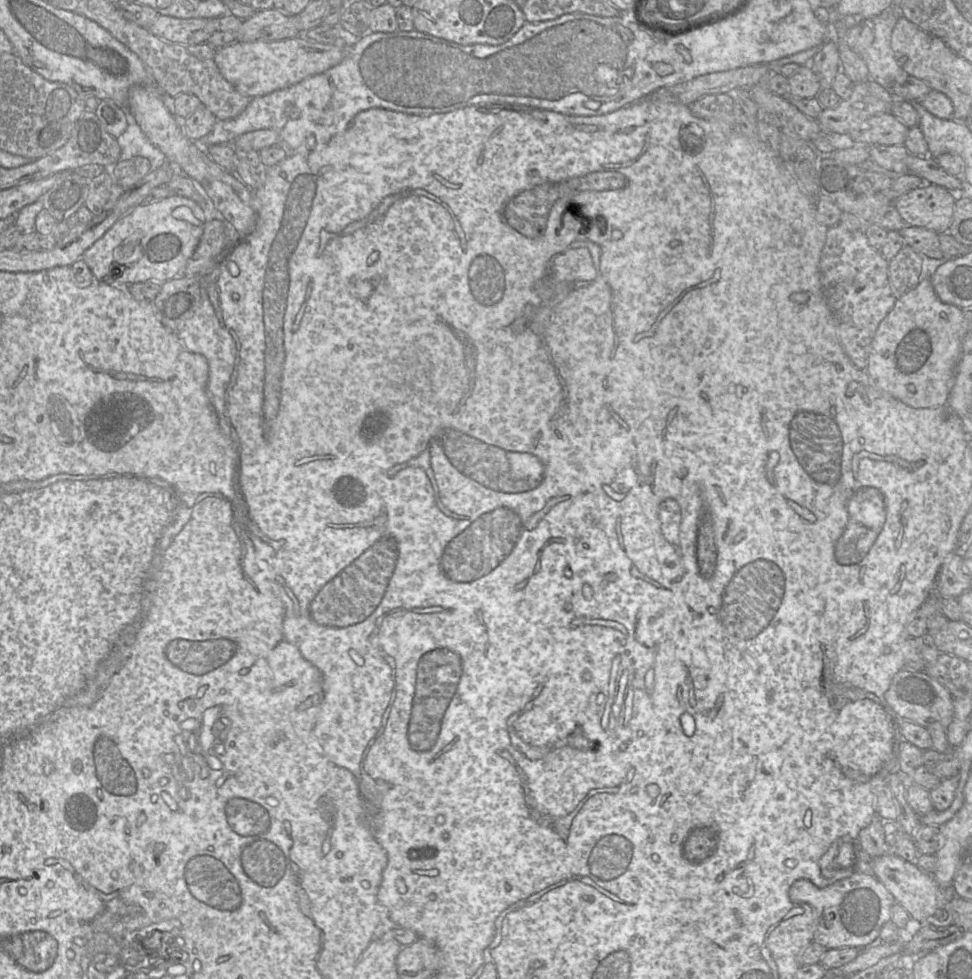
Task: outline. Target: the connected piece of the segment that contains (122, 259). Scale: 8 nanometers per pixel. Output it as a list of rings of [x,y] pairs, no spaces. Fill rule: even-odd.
[[[171,195],[152,204],[141,204],[128,211],[90,248],[82,259],[92,271],[95,282],[112,286],[129,285],[138,282],[156,281],[164,283],[182,275],[189,258],[193,255],[204,231],[206,218],[202,207],[193,200]],[[124,267],[124,271],[115,275],[114,268]]]

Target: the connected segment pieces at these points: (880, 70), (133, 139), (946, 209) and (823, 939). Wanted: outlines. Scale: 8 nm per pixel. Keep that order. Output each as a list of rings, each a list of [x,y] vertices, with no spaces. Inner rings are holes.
[[[893,4],[890,8],[884,10],[881,14],[874,17],[872,20],[865,20],[863,22],[870,22],[870,25],[874,33],[874,41],[871,46],[866,49],[861,57],[865,62],[868,71],[869,79],[877,82],[882,87],[887,89],[891,93],[892,83],[895,81],[900,74],[905,71],[900,67],[897,60],[895,59],[894,52],[891,48],[891,36],[894,26],[897,20],[901,17],[901,10],[896,10]]]
[[[125,108],[127,117],[127,128],[116,138],[121,148],[120,160],[128,160],[132,157],[145,157],[149,160],[151,170],[156,170],[169,162],[165,154],[154,146],[147,136],[142,132],[136,119]]]
[[[925,183],[892,204],[905,222],[937,234],[947,233],[952,223],[956,194],[942,186]]]
[[[855,872],[852,876],[839,880],[825,888],[818,888],[807,879],[796,880],[788,891],[789,898],[794,903],[806,903],[815,913],[813,941],[827,950],[857,947],[865,949],[879,940],[882,926],[891,921],[891,908],[896,903],[893,895],[870,872]]]

